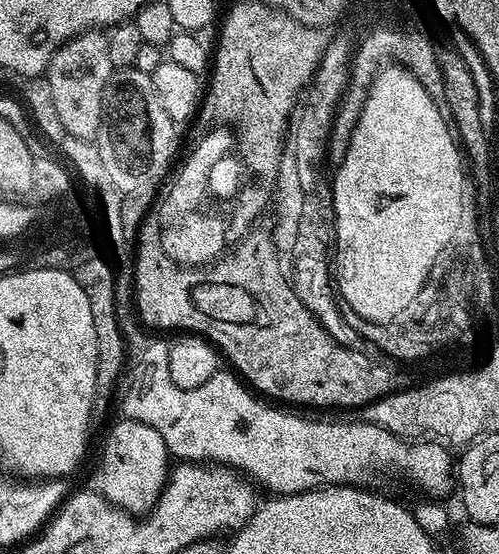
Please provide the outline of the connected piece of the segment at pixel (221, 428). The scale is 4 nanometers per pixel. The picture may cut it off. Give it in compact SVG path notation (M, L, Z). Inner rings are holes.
M154 339L148 340L147 346L143 349L143 352L138 354L137 361L139 361L139 366L135 369L135 378L131 381L131 386L127 389L127 394L123 397L123 413L122 416L126 418L128 421L140 421L141 423L149 423L149 427L153 427L153 431L157 431L157 435L161 435L161 439L165 439L165 447L167 448L168 454L172 458L178 459L180 462L183 463L214 463L217 465L225 465L228 469L236 470L244 475L246 475L256 486L262 487L264 485L265 488L268 489L268 494L271 495L286 495L289 493L304 493L305 491L309 491L310 489L318 489L324 485L358 485L360 487L366 486L367 482L367 473L384 473L387 477L404 477L407 481L412 481L413 484L416 485L417 488L420 489L420 494L426 495L428 498L431 499L443 499L446 498L446 493L453 489L453 457L452 454L449 452L446 445L438 445L437 443L433 443L432 441L417 441L414 439L408 439L405 437L398 437L396 433L390 433L389 431L385 431L381 427L377 427L376 425L370 425L368 421L364 421L362 419L356 419L356 421L310 421L307 417L298 417L298 412L295 411L288 411L286 408L283 407L276 407L274 404L268 403L262 396L256 395L234 372L228 371L220 371L213 375L213 379L209 379L209 383L201 383L201 387L193 387L192 389L182 389L181 387L177 387L177 383L173 383L173 379L169 375L169 351L171 350L170 344L165 340L163 341L154 341Z

